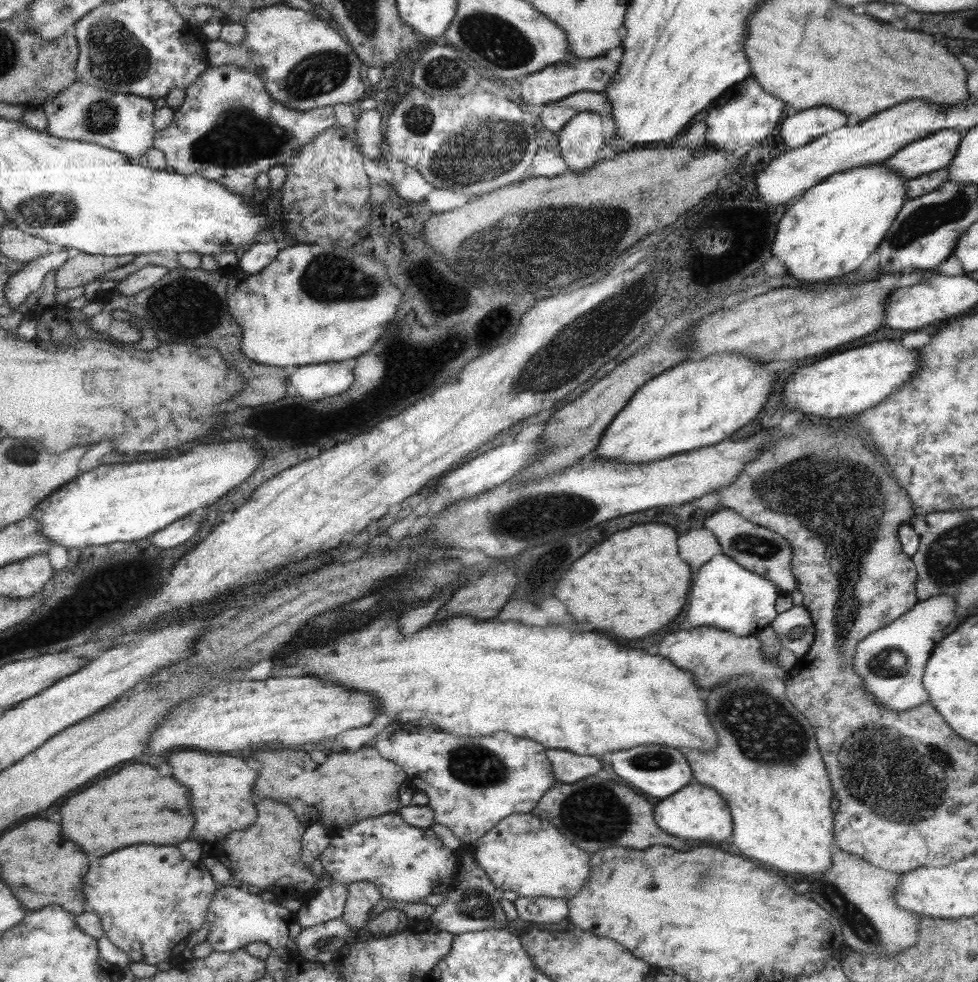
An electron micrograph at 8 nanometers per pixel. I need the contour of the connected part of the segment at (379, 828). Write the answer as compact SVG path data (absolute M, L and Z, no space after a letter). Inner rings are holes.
M398 810L334 831L327 848L318 854L318 858L323 871L331 876L331 883L347 887L355 882L371 882L377 886L382 898L397 902L420 903L426 896L445 894L456 879L457 872L457 858L453 851L445 848L430 828L420 829L407 825Z

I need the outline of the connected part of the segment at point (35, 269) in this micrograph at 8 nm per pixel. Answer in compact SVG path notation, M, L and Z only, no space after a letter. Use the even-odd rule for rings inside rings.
M62 248L59 252L46 253L41 255L41 258L28 260L5 288L9 307L13 311L18 311L21 303L27 300L29 292L39 291L45 287L45 274L61 269L74 253L73 249Z

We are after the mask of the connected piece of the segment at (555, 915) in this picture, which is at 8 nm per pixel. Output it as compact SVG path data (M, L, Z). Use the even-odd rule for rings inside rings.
M517 897L513 902L520 924L531 921L535 923L556 923L568 916L568 906L564 899L545 897Z

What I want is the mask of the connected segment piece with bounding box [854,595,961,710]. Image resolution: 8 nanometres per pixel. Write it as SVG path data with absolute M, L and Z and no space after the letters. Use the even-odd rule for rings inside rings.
M937 595L919 600L911 612L890 622L887 626L867 635L856 647L854 668L862 678L866 691L884 709L907 710L927 700L927 692L921 686L925 662L931 656L935 644L951 634L961 618L955 616L956 602L953 597Z

